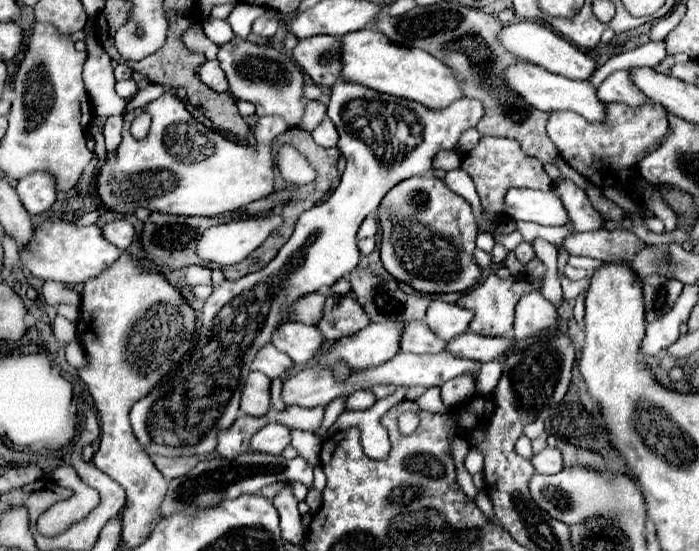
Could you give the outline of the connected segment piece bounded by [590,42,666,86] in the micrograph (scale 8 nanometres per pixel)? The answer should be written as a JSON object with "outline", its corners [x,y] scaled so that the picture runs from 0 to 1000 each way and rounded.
{"outline":[[[927,76],[916,87],[907,87],[901,94],[890,94],[878,105],[873,105],[864,120],[858,120],[850,138],[844,142],[844,149],[850,156],[856,156],[870,134],[876,134],[878,127],[901,127],[901,123],[910,123],[910,120],[938,120],[944,116],[947,109],[953,105],[953,87],[950,87],[950,76]]]}

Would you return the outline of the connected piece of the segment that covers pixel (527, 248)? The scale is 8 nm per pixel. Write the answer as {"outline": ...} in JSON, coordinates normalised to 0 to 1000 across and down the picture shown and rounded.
{"outline":[[[755,439],[741,443],[741,450],[738,450],[735,457],[738,457],[738,465],[741,465],[741,472],[744,472],[747,479],[755,479],[755,475],[764,468],[764,450],[761,450],[761,443],[755,443]]]}

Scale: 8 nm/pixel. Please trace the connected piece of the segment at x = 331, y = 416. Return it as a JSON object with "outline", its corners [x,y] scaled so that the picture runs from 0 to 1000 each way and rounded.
{"outline":[[[484,722],[484,726],[475,726],[469,737],[466,737],[466,755],[464,755],[464,766],[458,773],[458,780],[452,788],[458,788],[458,795],[466,791],[466,780],[481,766],[481,759],[492,748],[492,722]]]}

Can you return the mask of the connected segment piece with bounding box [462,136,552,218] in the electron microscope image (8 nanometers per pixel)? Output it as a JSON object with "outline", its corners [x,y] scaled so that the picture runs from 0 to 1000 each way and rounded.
{"outline":[[[690,247],[684,265],[664,283],[661,309],[667,309],[672,316],[672,323],[678,327],[678,338],[681,338],[681,348],[687,356],[692,385],[707,388],[712,396],[721,396],[721,388],[724,388],[721,356],[732,338],[764,341],[764,345],[787,345],[790,341],[790,327],[778,312],[775,298],[770,290],[747,279],[747,272],[741,269],[741,258],[735,258],[730,250]]]}

